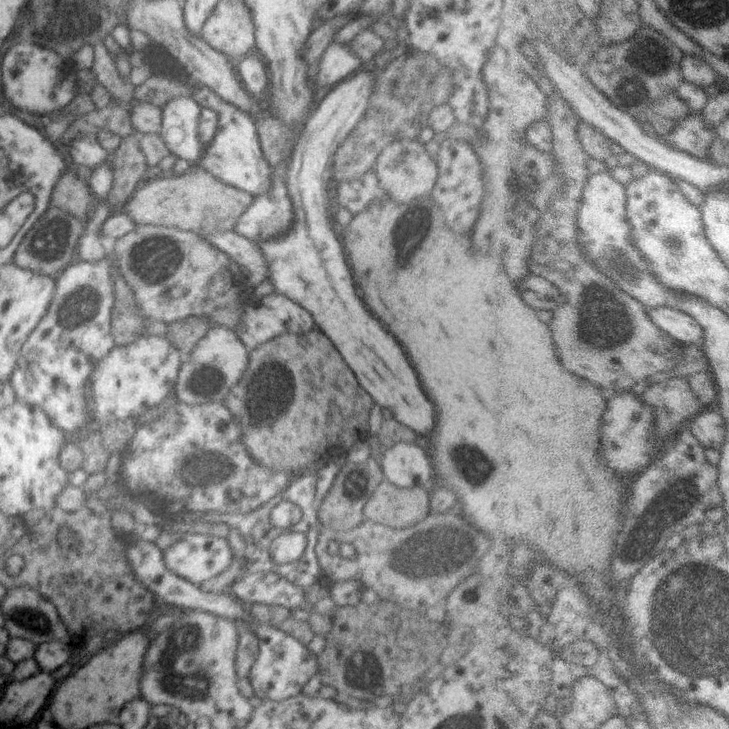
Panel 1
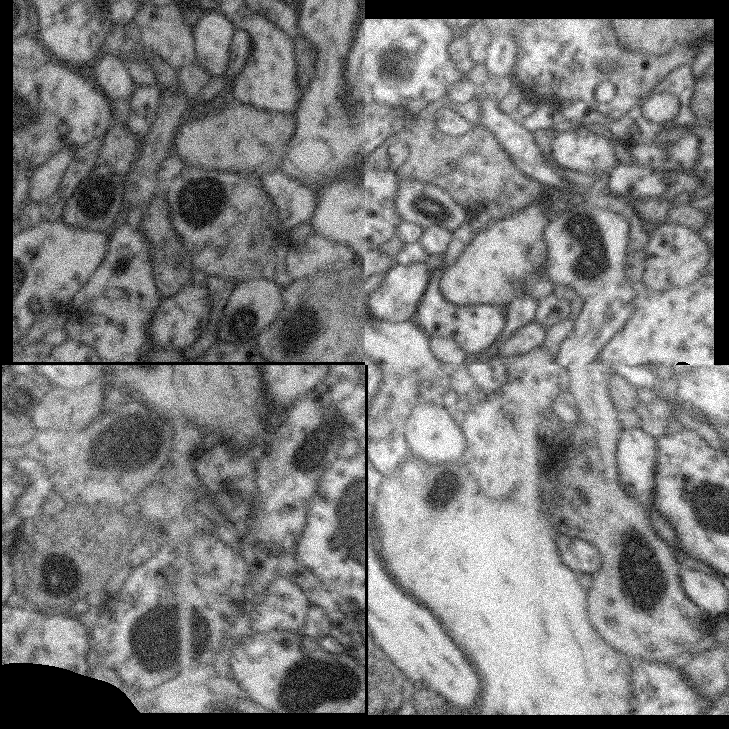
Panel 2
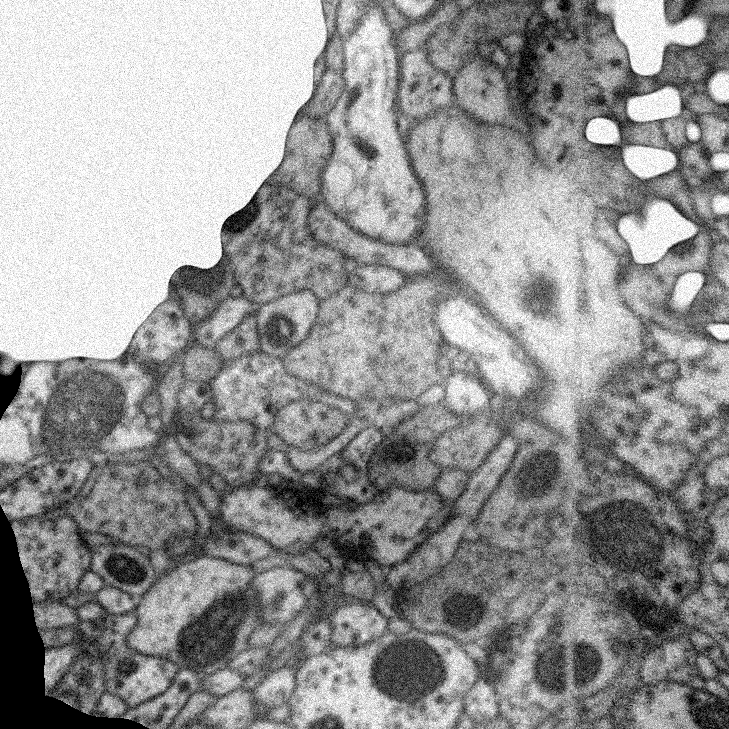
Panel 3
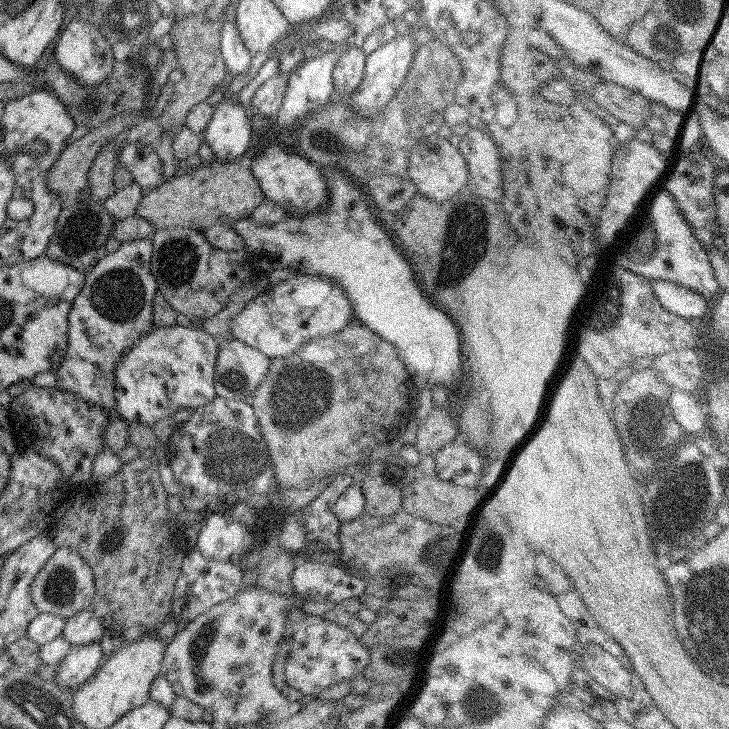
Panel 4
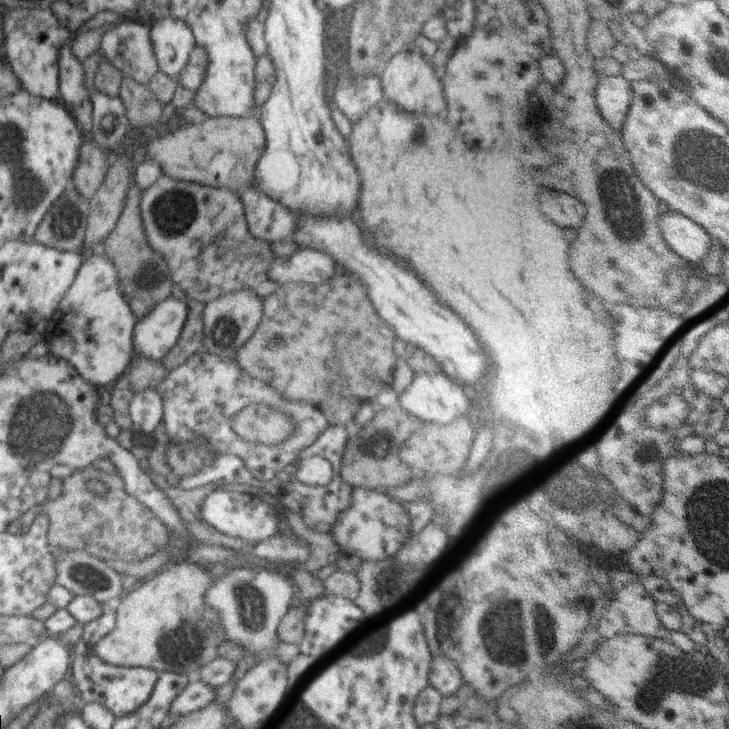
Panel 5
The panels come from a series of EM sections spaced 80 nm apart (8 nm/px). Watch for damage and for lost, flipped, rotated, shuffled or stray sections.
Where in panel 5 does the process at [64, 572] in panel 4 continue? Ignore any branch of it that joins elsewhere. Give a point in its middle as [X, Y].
[85, 575]

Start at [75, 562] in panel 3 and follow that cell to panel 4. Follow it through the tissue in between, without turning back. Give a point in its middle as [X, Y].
[9, 618]

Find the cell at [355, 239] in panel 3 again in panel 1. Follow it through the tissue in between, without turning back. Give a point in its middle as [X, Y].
[243, 250]

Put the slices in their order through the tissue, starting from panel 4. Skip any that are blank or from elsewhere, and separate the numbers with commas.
4, 1, 2, 5, 3

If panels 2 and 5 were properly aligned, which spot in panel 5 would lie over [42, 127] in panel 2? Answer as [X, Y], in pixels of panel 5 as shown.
[10, 145]

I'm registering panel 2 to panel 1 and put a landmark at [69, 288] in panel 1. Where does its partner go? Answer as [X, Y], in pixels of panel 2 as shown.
[117, 241]

